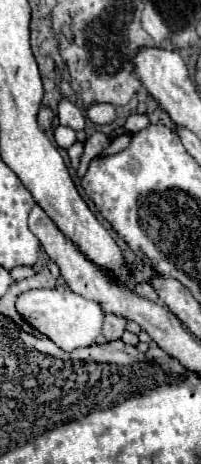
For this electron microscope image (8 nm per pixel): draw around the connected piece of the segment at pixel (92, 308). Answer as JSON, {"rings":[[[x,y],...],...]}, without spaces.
{"rings":[[[69,287],[31,289],[17,299],[17,311],[25,317],[25,321],[29,321],[37,331],[47,335],[63,351],[73,351],[77,347],[93,345],[95,339],[101,335],[103,317],[105,317],[97,301],[89,301],[73,293]]]}

